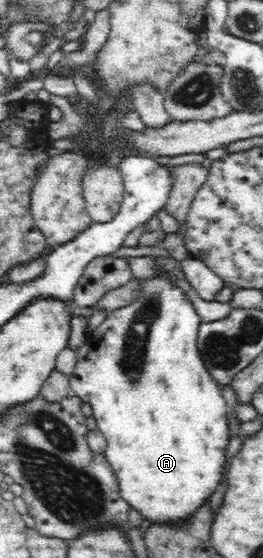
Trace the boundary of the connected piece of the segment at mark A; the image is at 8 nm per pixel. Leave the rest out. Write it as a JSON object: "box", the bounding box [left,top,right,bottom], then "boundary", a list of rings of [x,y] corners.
{"box":[68,279,230,524],"boundary":[[[144,279],[138,281],[142,287],[141,296],[132,304],[107,313],[106,319],[96,329],[90,331],[84,345],[76,351],[76,365],[71,373],[68,384],[76,396],[92,408],[92,416],[96,427],[105,437],[106,445],[102,457],[108,460],[112,473],[118,480],[120,495],[128,502],[130,509],[135,509],[144,520],[152,524],[166,524],[168,521],[186,521],[197,512],[206,500],[216,491],[222,481],[226,459],[226,445],[230,439],[229,427],[230,410],[227,401],[222,396],[221,387],[212,378],[211,372],[204,367],[203,356],[198,347],[199,325],[202,319],[196,314],[194,305],[187,299],[187,293],[182,288],[172,287],[164,279]]]}

